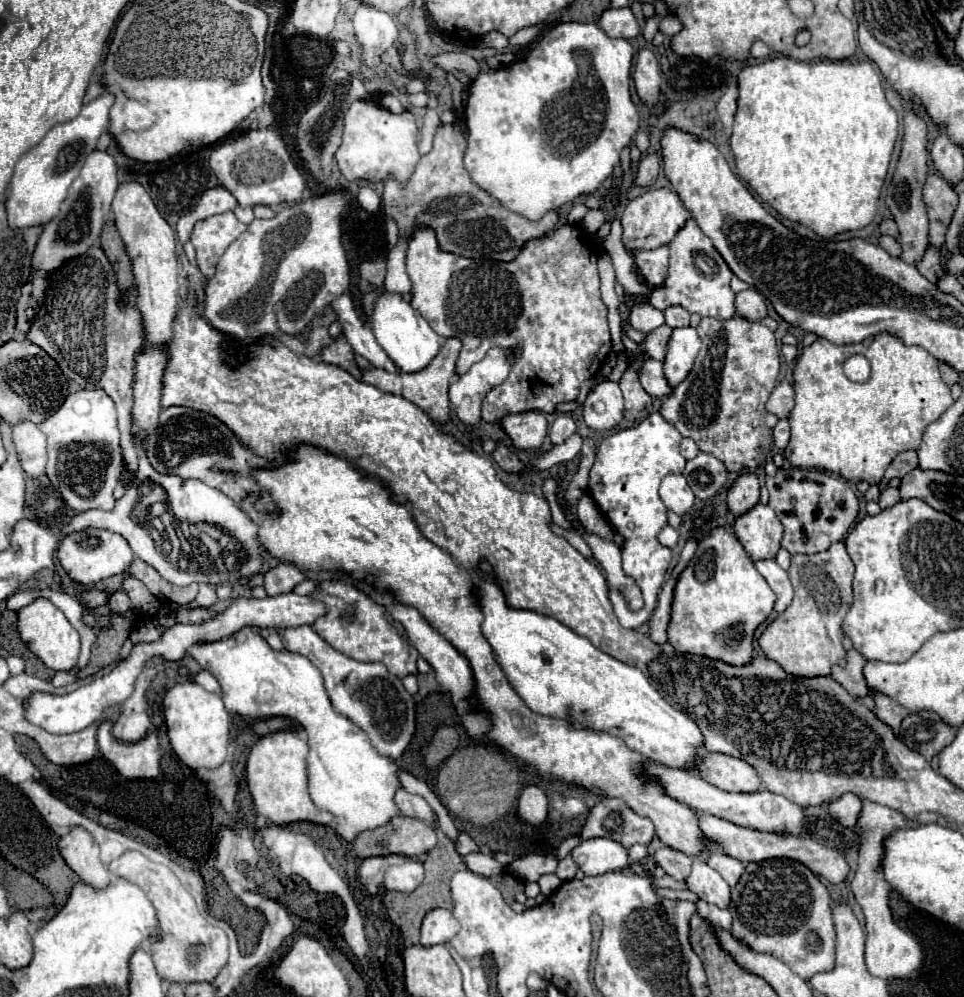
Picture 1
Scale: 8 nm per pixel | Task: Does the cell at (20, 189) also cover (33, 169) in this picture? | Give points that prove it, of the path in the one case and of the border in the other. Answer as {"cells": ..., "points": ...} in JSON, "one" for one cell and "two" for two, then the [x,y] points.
{"cells":"one","points":[[27,179]]}

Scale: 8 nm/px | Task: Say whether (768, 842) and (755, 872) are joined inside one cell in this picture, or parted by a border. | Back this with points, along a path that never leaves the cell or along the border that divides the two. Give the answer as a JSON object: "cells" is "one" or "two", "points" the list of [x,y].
{"cells":"two","points":[[745,864],[775,858],[791,859],[805,865],[814,875],[819,876],[825,882]]}

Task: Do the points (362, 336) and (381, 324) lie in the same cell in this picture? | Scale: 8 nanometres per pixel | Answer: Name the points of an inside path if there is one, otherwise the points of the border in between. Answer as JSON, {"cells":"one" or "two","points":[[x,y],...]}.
{"cells":"two","points":[[368,323],[373,330],[376,341],[386,351],[388,357],[398,366],[399,370]]}

